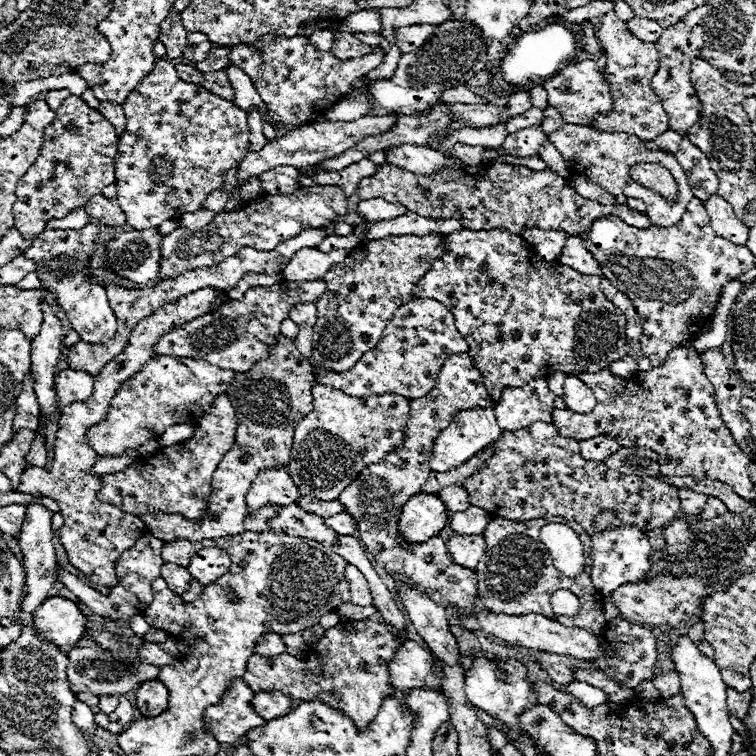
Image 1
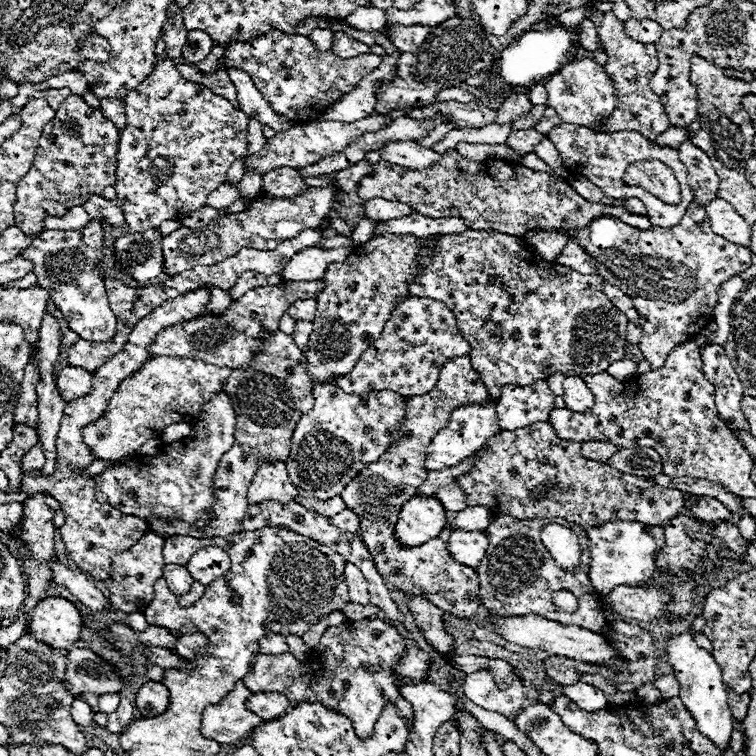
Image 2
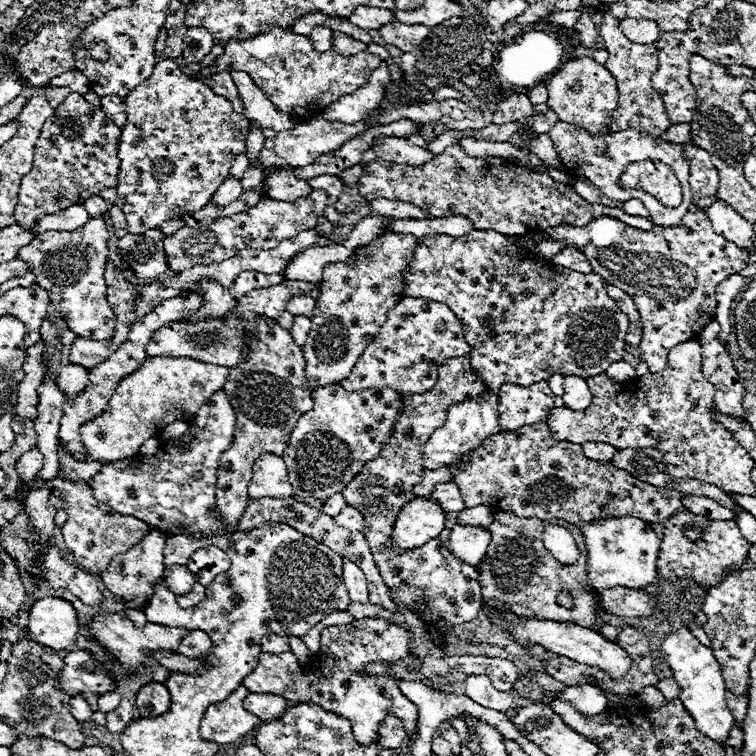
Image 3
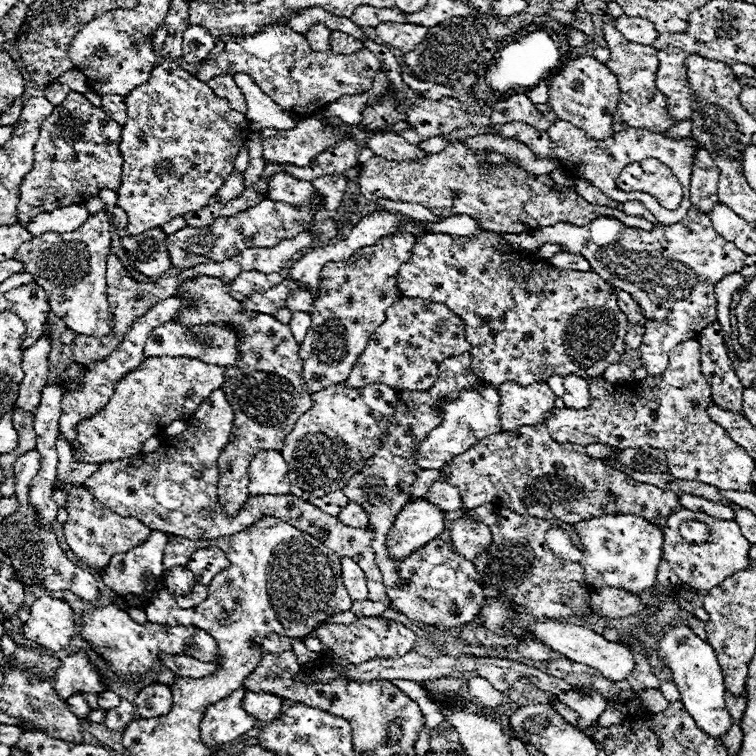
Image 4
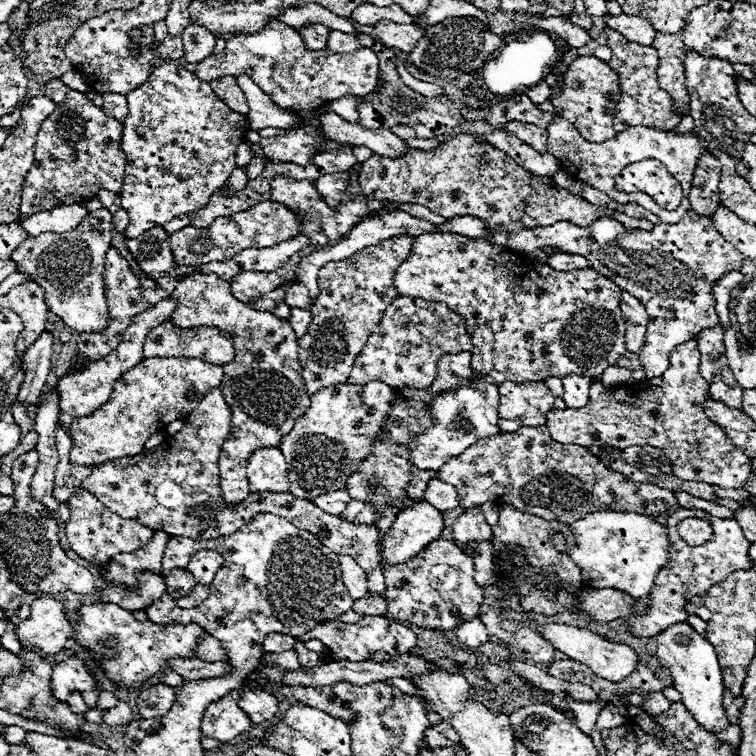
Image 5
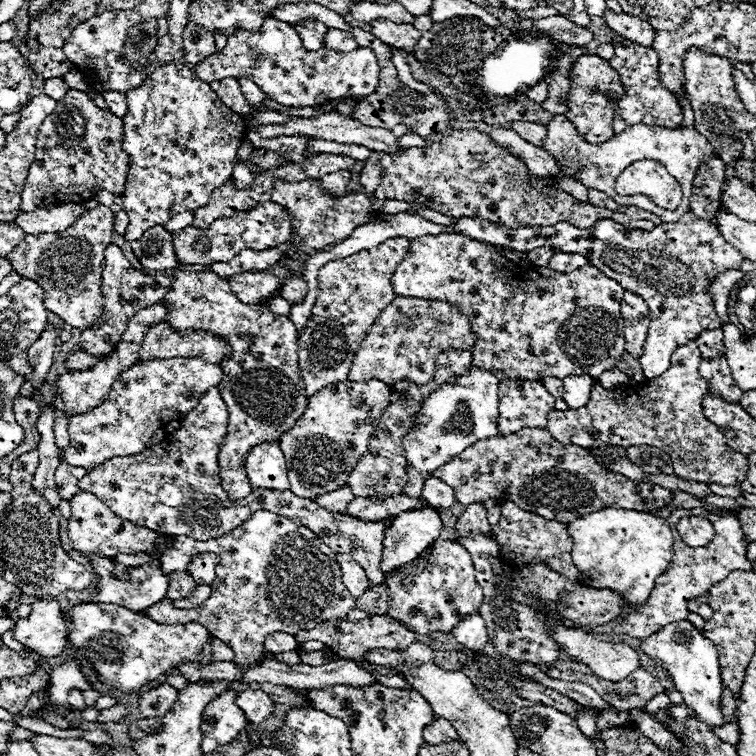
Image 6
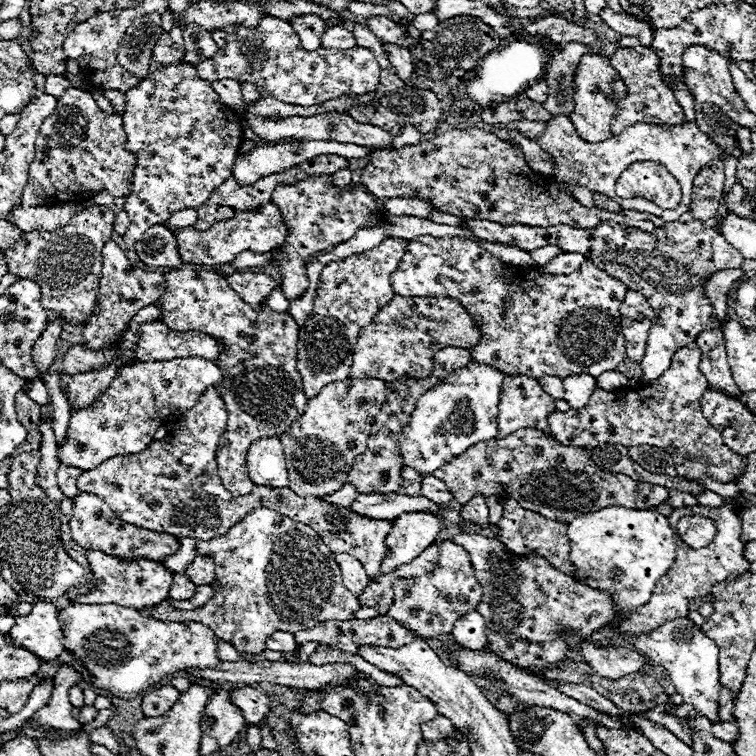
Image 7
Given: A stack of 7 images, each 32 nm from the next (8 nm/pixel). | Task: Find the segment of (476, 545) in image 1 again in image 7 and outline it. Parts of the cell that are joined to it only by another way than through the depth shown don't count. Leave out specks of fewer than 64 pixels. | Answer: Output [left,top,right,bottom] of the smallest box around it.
[460,496,488,524]

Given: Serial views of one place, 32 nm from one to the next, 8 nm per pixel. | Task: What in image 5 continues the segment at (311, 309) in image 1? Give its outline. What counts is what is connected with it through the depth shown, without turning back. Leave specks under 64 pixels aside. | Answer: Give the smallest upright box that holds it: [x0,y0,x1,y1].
[286,280,308,308]

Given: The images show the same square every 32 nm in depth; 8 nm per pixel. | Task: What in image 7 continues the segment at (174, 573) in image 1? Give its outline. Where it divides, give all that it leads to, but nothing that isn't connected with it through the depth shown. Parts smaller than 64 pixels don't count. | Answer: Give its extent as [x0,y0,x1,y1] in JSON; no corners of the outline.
[168,572,196,600]

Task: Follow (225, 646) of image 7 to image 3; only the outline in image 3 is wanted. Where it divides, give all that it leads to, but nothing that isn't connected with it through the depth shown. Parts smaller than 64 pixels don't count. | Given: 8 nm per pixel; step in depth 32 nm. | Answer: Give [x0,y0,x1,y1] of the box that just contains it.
[178,630,214,660]

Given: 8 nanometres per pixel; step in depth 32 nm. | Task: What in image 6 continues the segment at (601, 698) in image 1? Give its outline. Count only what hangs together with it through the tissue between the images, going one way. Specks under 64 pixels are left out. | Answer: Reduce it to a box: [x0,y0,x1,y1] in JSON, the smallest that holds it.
[578,712,596,744]

